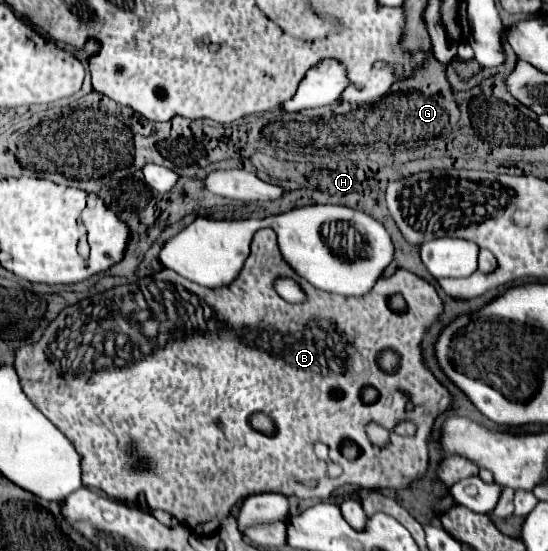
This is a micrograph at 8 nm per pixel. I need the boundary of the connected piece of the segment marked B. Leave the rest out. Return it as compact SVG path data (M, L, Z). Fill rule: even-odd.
M262 228L254 234L252 238L252 252L240 272L240 276L222 288L202 288L200 284L194 284L186 278L182 278L180 274L164 268L160 272L156 272L154 276L148 278L140 278L138 282L132 284L124 284L112 290L106 290L102 294L94 294L74 306L68 306L66 310L60 312L60 316L50 322L48 330L44 332L42 340L36 342L34 346L24 346L20 348L20 384L24 394L30 398L30 402L58 428L62 430L62 434L72 442L72 446L76 448L76 452L80 454L80 462L82 462L82 482L88 488L100 488L102 492L106 492L110 498L114 500L138 500L140 504L146 504L148 508L160 508L160 510L168 510L170 514L176 514L180 524L188 524L188 528L194 534L212 534L218 530L218 524L228 518L232 514L232 508L242 502L244 498L252 496L252 494L264 494L264 492L278 492L284 496L298 496L298 498L314 498L320 502L326 502L330 498L330 492L342 484L360 484L366 488L392 488L392 490L408 490L416 480L424 478L428 464L430 464L430 454L428 454L428 442L432 438L432 426L434 420L450 410L454 406L452 394L448 392L448 388L444 384L440 384L434 374L430 372L430 368L424 362L422 356L422 340L428 332L428 328L442 316L444 312L444 300L438 296L436 288L408 272L408 270L396 270L390 278L378 278L374 288L364 294L364 296L340 296L340 294L330 294L330 292L322 292L318 288L314 288L310 282L306 282L300 276L292 276L292 266L282 258L280 248L278 248L278 240L276 240L276 232L272 228ZM278 276L290 276L294 278L306 292L308 300L304 304L286 304L272 288L274 278ZM400 292L408 304L408 310L404 314L394 314L388 308L388 298L392 294ZM384 350L392 350L398 356L398 368L388 374L380 368L378 358ZM366 386L372 386L378 390L378 398L374 402L366 402L362 396L362 390ZM406 404L412 404L412 408L408 410ZM256 412L264 412L272 424L274 424L274 432L272 434L262 434L258 430L254 430L250 426L250 418ZM400 420L412 420L418 430L414 438L402 438L396 436L392 432L394 424ZM376 422L382 428L386 428L390 432L390 442L386 446L376 446L370 442L370 438L366 436L366 424ZM322 442L328 446L330 454L328 458L338 464L342 468L342 474L338 478L330 478L328 476L328 462L320 460L314 454L314 444ZM344 442L354 442L360 448L360 454L356 460L344 460L344 456L340 454L340 446ZM128 444L134 444L134 450L140 450L140 456L146 458L148 468L146 470L136 470L132 468L132 460L126 454Z

